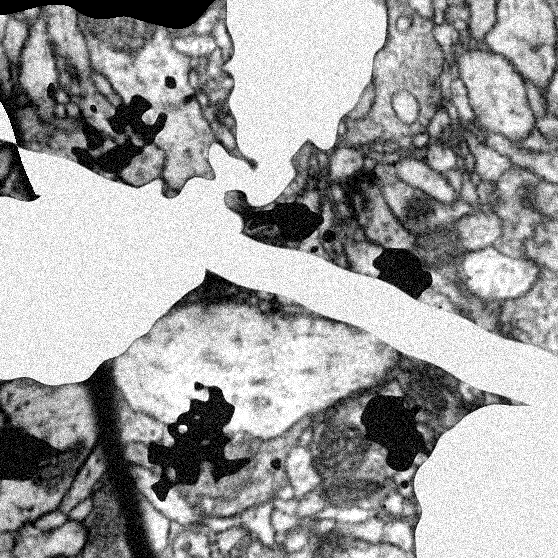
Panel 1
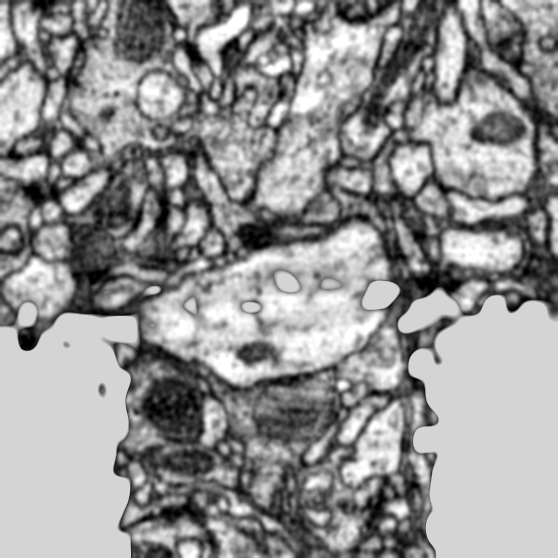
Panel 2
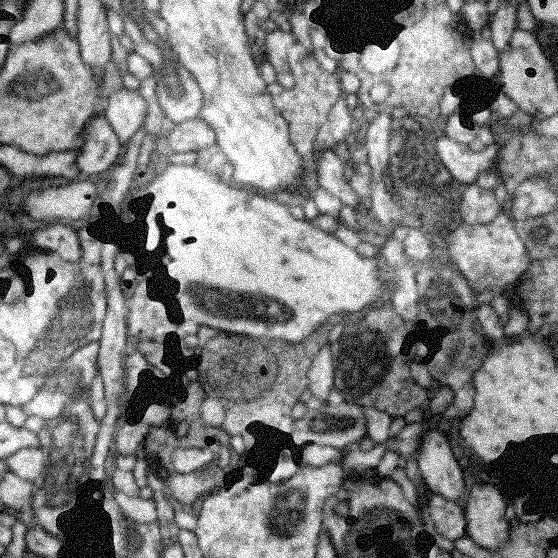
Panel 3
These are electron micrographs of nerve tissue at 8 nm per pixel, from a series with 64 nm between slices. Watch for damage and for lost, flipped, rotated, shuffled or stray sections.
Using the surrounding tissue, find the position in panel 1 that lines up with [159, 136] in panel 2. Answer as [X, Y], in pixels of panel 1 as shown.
[355, 134]

